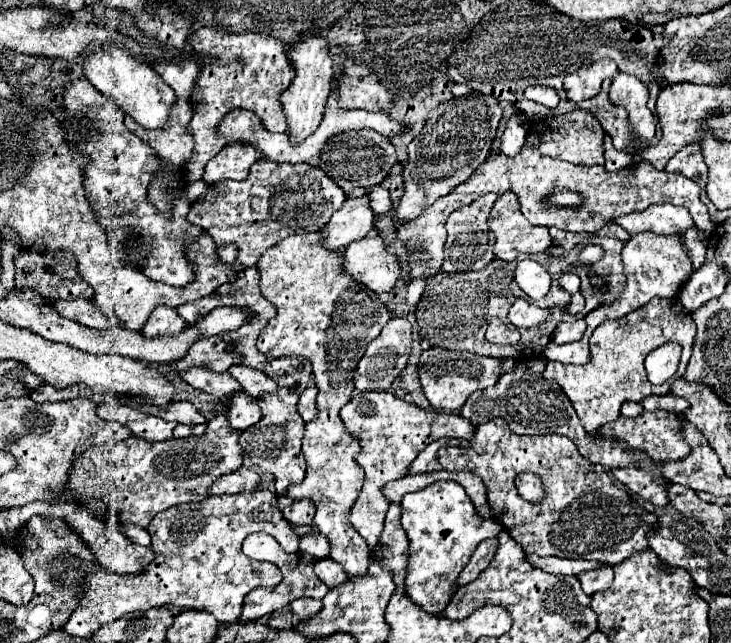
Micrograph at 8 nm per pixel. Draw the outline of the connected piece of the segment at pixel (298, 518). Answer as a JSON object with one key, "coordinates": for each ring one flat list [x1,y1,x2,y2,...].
{"coordinates":[[299,500,291,506,287,506,283,510,283,516,289,524,297,524,297,526,305,526,305,524,313,524,313,504,309,500]]}

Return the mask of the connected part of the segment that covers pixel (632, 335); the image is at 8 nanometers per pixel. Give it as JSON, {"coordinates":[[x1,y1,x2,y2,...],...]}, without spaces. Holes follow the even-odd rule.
{"coordinates":[[653,298,651,302,647,302,639,310,633,310,629,316,621,320,603,322,589,338,591,358,587,364,573,366,573,364,561,364,561,362,547,362,543,376,555,378,559,382,559,386,565,390,567,398,571,400,583,428,587,432,595,432,605,422,619,418,619,408,625,400,641,402,647,396,669,394,671,384,685,374,689,356,691,356,693,338,695,338,695,324,693,324,691,312,685,312,685,308,681,308,677,298,673,300],[665,342,679,342,683,346,683,356,675,376,669,378,669,382,665,384,655,386,647,380,643,360,651,350,655,350]]}

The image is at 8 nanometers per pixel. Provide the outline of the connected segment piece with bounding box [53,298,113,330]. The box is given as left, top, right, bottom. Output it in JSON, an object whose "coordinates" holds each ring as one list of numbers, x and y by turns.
{"coordinates":[[57,300,55,304,55,310,59,312,59,316,63,318,69,318,73,322,79,322,87,328,97,328,97,330,105,330,109,326,113,326,113,322,95,308,95,304,91,300]]}

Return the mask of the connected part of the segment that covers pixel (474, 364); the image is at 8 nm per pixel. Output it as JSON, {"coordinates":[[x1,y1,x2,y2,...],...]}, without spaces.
{"coordinates":[[429,348,421,354,419,360,421,386,427,400,437,412,457,412,465,404,469,394,497,384,501,374,503,372,499,358,487,358,473,352,449,352,443,348]]}

